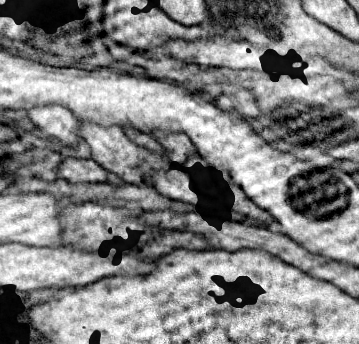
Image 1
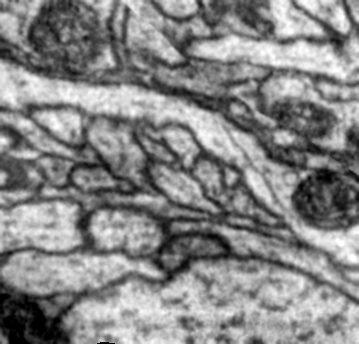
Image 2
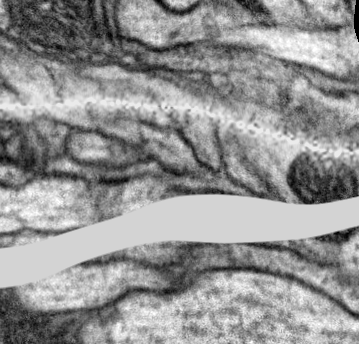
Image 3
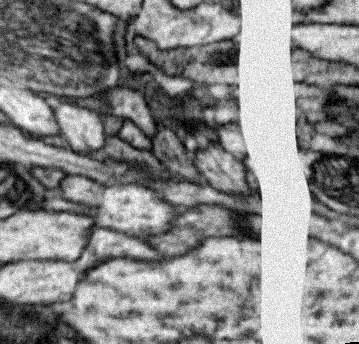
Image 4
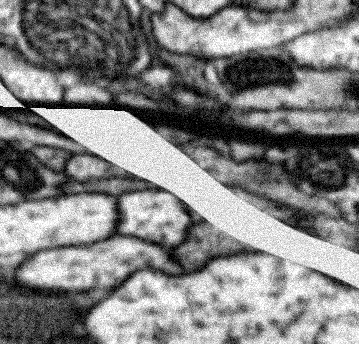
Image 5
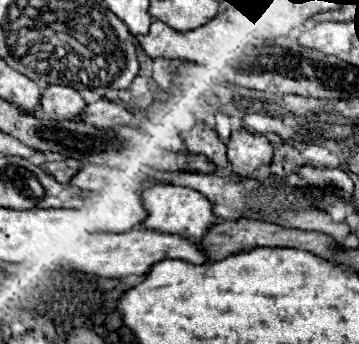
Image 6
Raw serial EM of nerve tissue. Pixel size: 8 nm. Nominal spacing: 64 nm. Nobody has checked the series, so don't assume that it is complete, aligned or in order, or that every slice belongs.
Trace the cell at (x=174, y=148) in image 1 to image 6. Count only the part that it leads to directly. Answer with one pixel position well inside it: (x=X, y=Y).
(x=105, y=114)

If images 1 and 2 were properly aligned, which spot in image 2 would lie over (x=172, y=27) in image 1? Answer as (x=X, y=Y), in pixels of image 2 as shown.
(x=162, y=20)

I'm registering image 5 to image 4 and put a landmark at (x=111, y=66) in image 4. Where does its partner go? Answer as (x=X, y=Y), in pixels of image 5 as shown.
(x=133, y=46)

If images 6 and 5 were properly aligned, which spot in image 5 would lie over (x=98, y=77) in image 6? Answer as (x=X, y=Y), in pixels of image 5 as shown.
(x=117, y=65)

